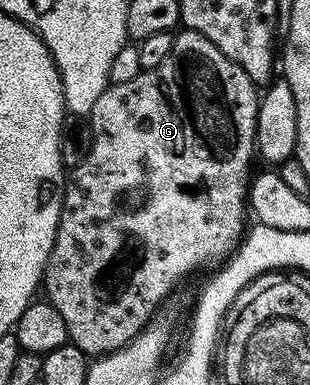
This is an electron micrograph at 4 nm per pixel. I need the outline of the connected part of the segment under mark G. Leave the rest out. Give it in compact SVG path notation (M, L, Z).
M181 29L173 36L171 53L163 57L163 61L154 67L146 67L131 81L110 83L105 88L103 97L95 101L95 109L87 116L90 131L93 132L93 144L87 157L78 167L72 168L68 176L65 193L61 200L61 220L57 226L57 236L49 254L43 276L43 295L67 321L69 342L74 343L84 355L100 357L118 351L123 345L131 342L139 334L149 320L162 309L165 298L177 287L180 279L188 277L192 271L205 267L208 263L216 264L236 251L246 230L247 219L247 184L251 179L249 162L255 159L255 125L257 124L257 104L259 87L235 65L207 37L198 31Z

